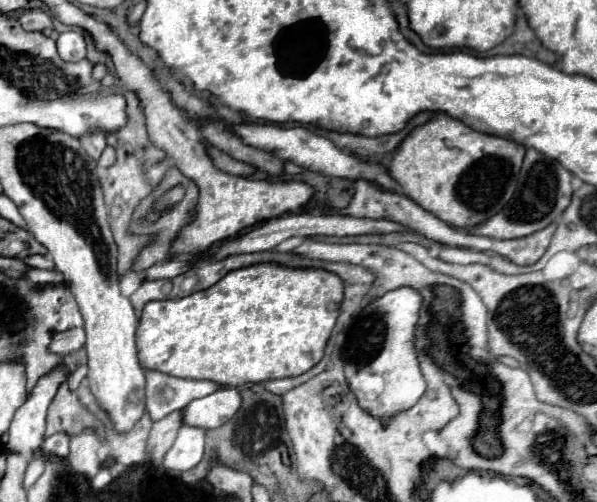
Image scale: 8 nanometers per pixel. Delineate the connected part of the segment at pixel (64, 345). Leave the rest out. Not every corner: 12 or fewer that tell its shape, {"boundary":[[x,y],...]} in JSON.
{"boundary":[[85,330],[53,334],[49,350],[67,356],[85,344]]}

